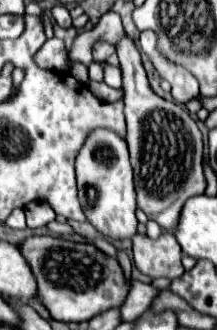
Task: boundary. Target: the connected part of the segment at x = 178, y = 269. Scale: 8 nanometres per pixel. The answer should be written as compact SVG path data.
M164 232L160 238L152 240L148 236L136 234L132 238L134 242L134 264L136 268L154 278L180 278L184 274L182 268L182 248L174 234Z

